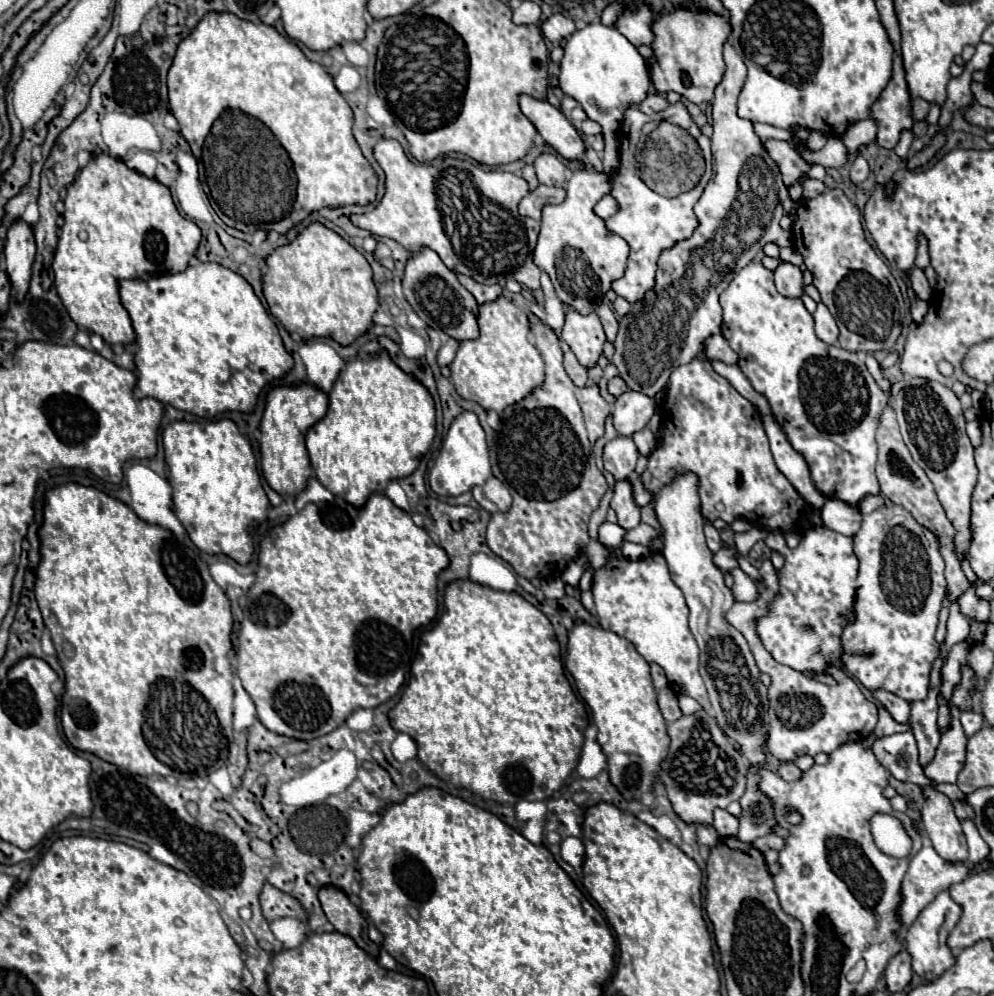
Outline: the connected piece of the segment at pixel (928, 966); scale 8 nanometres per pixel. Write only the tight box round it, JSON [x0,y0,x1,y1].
[905,891,961,979]

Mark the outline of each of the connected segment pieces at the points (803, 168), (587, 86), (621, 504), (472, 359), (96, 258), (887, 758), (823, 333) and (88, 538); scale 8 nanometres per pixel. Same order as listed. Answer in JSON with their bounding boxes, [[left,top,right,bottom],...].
[[765,139,809,187],[559,23,651,176],[611,481,641,529],[449,295,543,413],[53,153,201,343],[873,731,929,785],[813,303,839,345],[35,483,233,777]]

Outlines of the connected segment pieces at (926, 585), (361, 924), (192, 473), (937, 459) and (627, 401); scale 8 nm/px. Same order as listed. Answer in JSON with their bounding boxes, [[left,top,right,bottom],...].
[[843,505,945,701],[319,887,379,955],[163,419,269,565],[903,377,977,561],[613,391,655,437]]

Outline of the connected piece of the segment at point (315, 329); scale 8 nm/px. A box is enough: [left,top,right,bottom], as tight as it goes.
[263,223,379,345]

